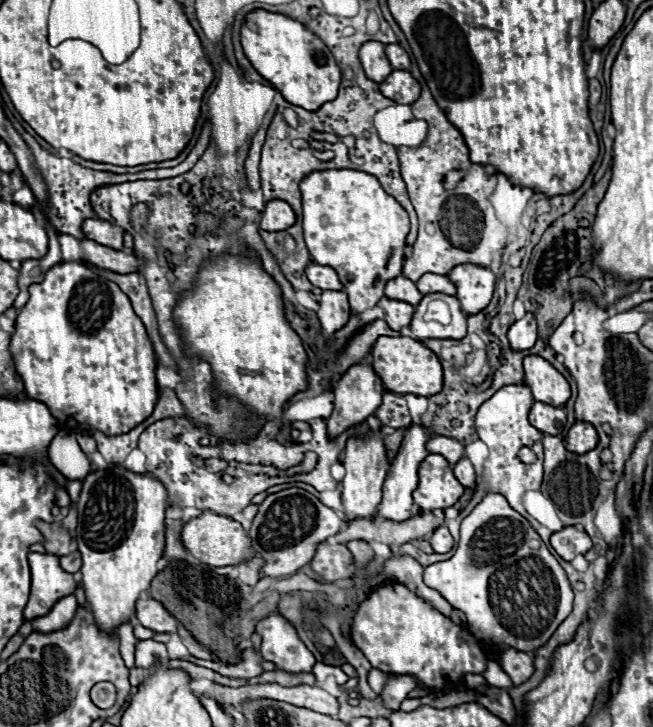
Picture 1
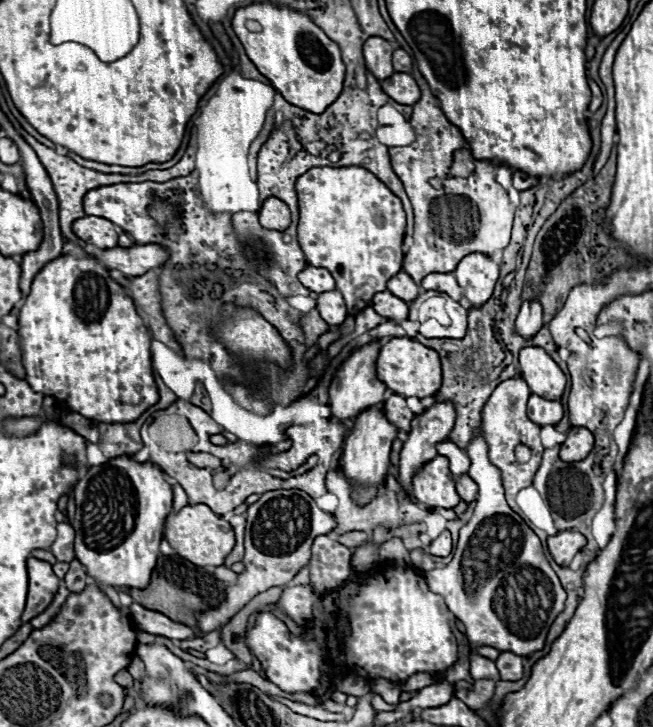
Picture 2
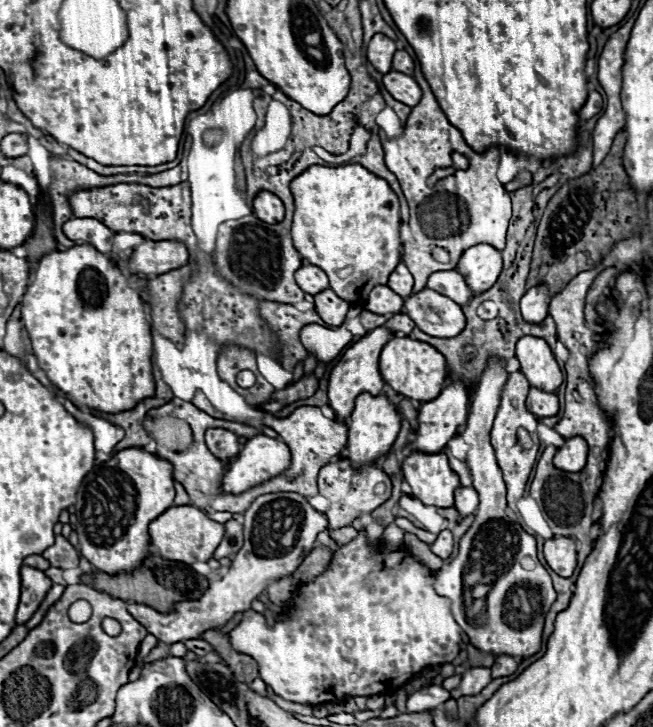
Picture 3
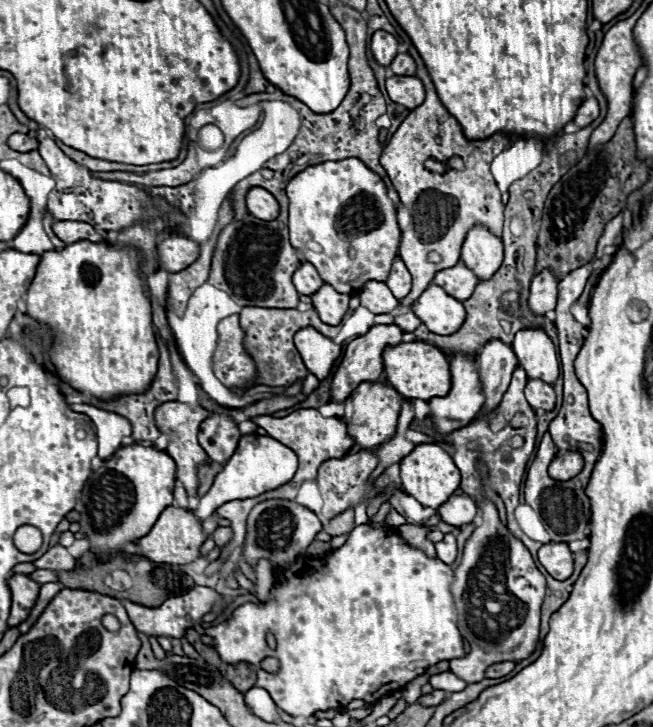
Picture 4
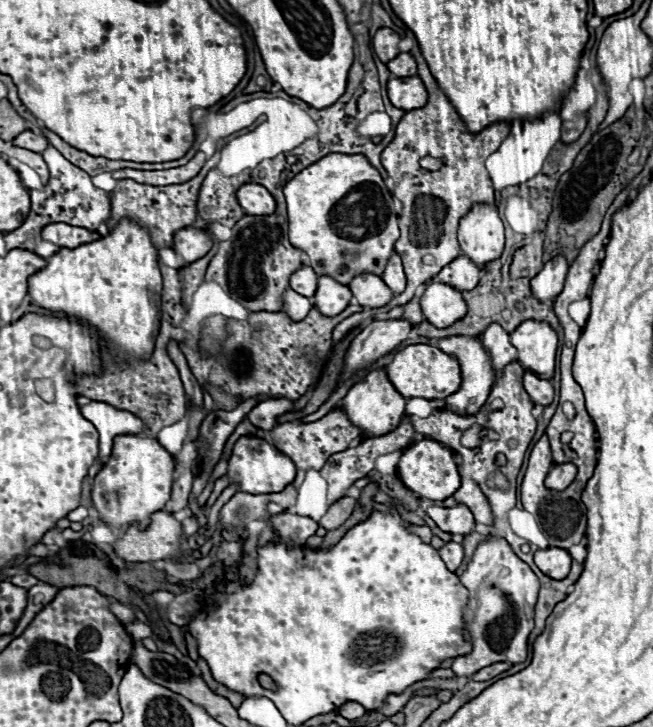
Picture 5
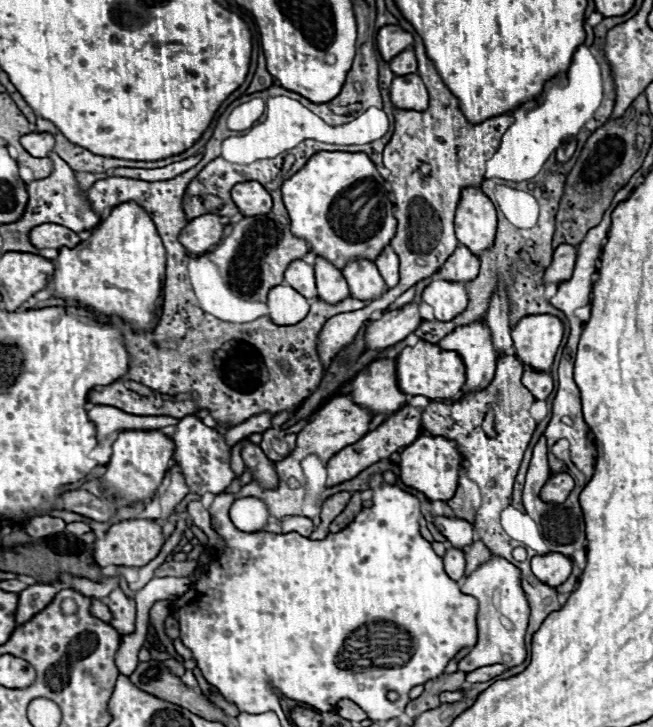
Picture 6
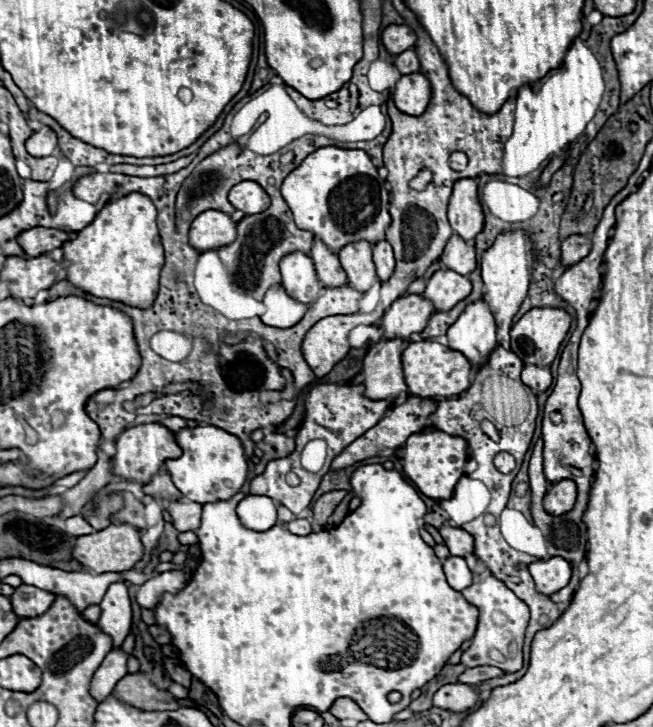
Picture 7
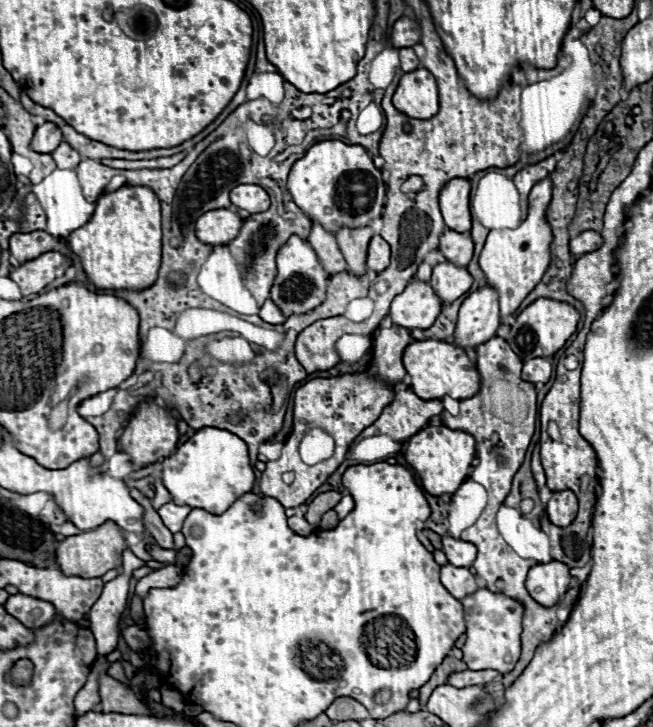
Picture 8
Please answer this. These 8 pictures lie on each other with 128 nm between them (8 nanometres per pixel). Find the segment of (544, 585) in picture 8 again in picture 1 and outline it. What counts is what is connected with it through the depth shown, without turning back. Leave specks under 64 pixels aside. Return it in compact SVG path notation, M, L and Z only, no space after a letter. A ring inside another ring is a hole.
M566 526L560 532L554 532L550 544L568 562L574 560L574 556L578 554L586 554L588 550L592 550L590 536L582 530L576 530L574 526Z

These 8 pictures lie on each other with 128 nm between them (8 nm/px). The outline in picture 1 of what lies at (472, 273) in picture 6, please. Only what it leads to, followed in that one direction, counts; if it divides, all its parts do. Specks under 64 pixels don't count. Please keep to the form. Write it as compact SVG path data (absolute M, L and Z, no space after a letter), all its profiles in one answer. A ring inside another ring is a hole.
M424 274L418 282L416 282L418 290L424 292L448 292L448 296L456 294L454 284L448 280L448 276L440 276L440 274Z

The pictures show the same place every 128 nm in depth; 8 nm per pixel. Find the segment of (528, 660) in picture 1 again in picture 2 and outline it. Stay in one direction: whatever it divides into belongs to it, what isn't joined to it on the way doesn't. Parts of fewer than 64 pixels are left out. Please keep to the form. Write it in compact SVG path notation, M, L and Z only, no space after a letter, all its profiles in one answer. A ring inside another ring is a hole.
M502 652L496 658L496 666L500 670L502 680L520 680L524 676L524 666L522 666L522 656L516 656L512 652Z

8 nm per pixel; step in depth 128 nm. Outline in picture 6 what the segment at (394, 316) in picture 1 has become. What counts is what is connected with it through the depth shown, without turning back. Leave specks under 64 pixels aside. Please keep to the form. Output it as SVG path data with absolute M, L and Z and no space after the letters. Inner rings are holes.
M352 260L342 274L350 286L350 294L358 300L376 300L388 290L378 268L370 260Z

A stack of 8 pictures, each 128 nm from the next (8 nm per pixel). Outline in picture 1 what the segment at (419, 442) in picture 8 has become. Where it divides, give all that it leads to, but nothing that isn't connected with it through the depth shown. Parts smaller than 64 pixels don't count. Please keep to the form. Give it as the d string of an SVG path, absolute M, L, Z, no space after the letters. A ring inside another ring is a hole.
M430 454L418 468L420 484L414 490L414 502L422 510L450 508L464 494L464 486L454 478L452 466L440 454Z

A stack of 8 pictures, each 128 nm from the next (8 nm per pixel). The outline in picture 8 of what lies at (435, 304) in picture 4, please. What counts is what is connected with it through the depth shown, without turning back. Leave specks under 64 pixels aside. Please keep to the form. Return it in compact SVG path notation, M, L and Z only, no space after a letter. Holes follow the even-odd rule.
M442 262L434 266L430 286L444 304L452 304L452 300L460 298L470 290L472 276L468 274L466 268L458 268L450 262Z

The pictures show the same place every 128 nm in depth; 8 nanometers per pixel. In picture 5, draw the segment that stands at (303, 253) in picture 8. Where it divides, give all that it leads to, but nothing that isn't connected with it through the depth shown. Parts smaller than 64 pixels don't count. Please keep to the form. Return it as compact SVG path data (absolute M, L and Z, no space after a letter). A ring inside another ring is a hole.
M302 266L290 278L290 288L306 298L312 298L316 294L316 284L318 284L318 274L310 266Z

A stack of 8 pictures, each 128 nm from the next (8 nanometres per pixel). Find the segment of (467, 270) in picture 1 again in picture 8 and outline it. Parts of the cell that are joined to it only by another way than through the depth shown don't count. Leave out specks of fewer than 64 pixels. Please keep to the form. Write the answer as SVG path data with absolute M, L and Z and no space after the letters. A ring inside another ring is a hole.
M452 178L440 192L440 210L450 230L470 234L470 180Z

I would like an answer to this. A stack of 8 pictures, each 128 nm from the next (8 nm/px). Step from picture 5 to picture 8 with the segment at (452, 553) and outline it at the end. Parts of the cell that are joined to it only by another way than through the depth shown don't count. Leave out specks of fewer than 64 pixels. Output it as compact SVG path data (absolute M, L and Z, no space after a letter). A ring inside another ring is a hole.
M446 564L446 566L442 566L440 578L442 578L442 584L448 588L448 592L452 596L456 596L458 600L462 600L466 594L472 594L478 590L474 574L470 568Z

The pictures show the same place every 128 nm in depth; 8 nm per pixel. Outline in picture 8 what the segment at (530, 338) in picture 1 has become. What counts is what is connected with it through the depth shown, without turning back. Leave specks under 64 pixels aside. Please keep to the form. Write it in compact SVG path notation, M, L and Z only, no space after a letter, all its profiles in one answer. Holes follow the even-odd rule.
M586 230L570 240L570 252L572 256L582 256L582 254L598 250L600 244L602 244L602 236L594 230Z

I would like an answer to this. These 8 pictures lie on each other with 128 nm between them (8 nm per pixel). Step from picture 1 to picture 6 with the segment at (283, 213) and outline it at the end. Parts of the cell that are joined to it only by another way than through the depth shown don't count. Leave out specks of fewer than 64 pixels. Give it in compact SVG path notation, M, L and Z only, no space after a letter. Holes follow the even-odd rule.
M240 182L232 188L232 200L244 216L258 216L272 210L272 196L260 182Z

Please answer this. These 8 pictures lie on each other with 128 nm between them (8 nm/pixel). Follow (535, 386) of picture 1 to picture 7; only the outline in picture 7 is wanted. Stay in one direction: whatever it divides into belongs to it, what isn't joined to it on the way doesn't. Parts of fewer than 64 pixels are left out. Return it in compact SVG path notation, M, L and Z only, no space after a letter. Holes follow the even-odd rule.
M532 308L526 312L510 330L512 336L512 352L524 362L524 364L536 364L536 366L550 366L552 360L558 356L560 344L566 338L570 330L570 314L560 308Z

